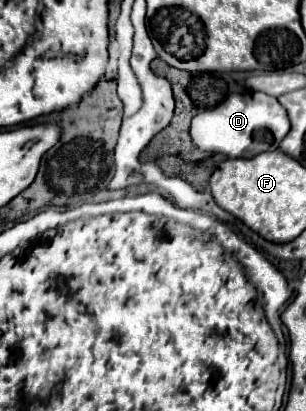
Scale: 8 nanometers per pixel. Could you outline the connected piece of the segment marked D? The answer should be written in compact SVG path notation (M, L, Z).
M233 93L215 109L207 109L193 117L191 121L191 139L201 151L211 151L211 153L221 153L227 157L257 157L259 153L265 151L275 151L281 143L281 139L289 131L289 117L287 111L281 107L281 103L265 93Z

